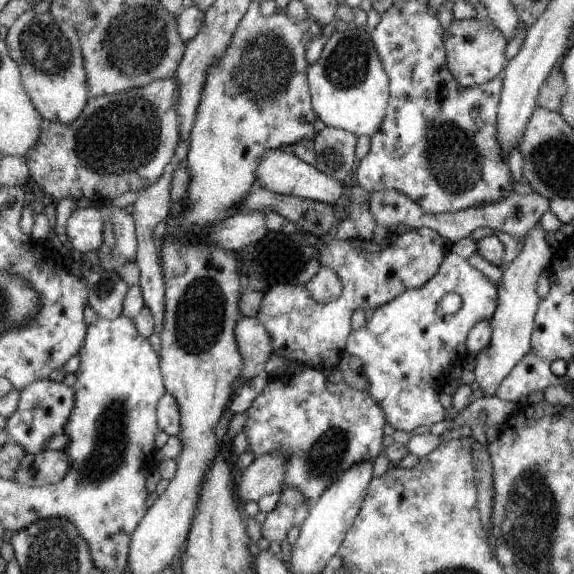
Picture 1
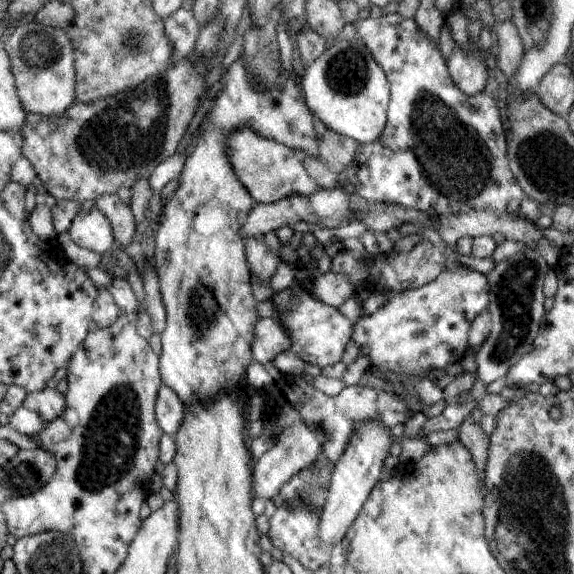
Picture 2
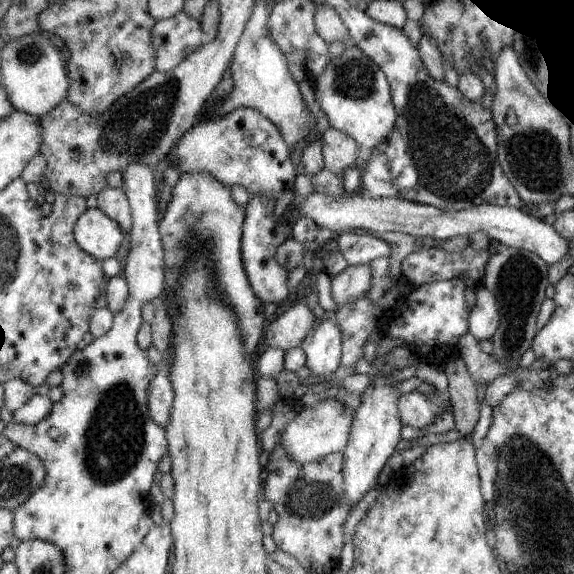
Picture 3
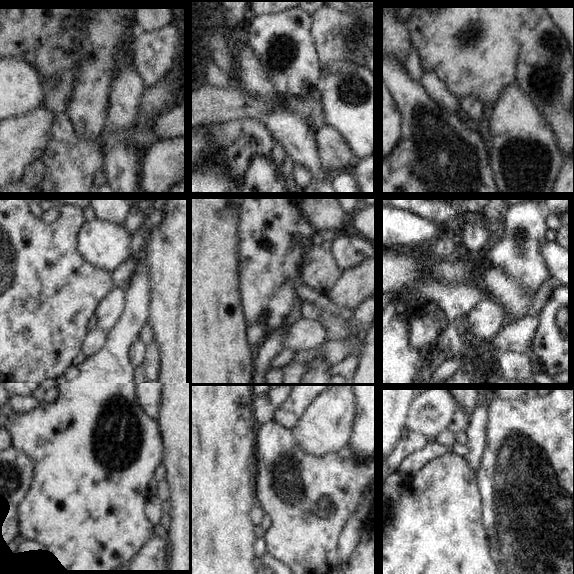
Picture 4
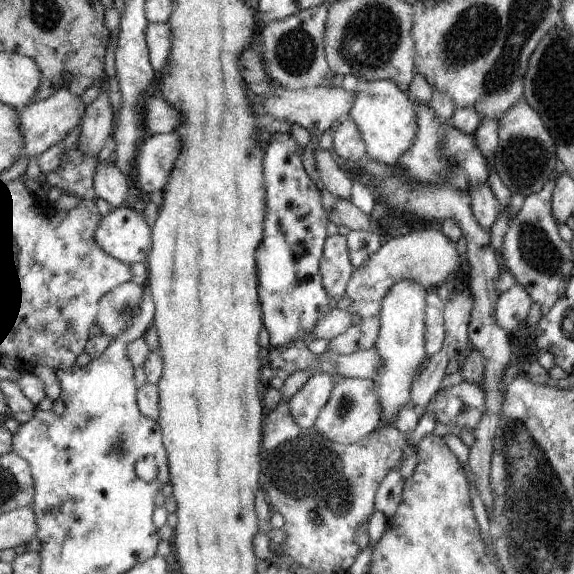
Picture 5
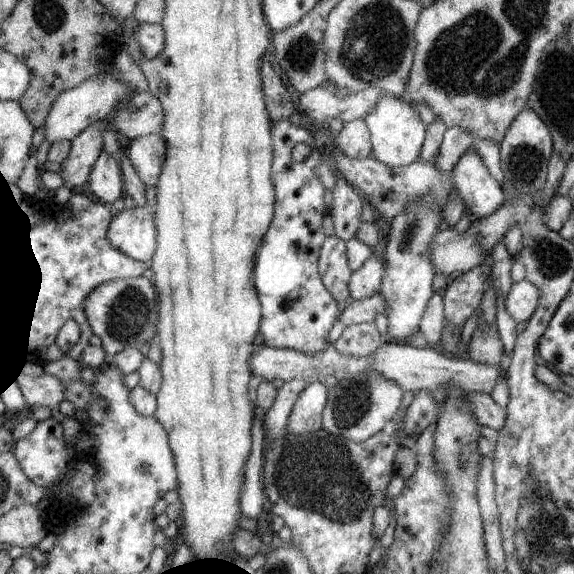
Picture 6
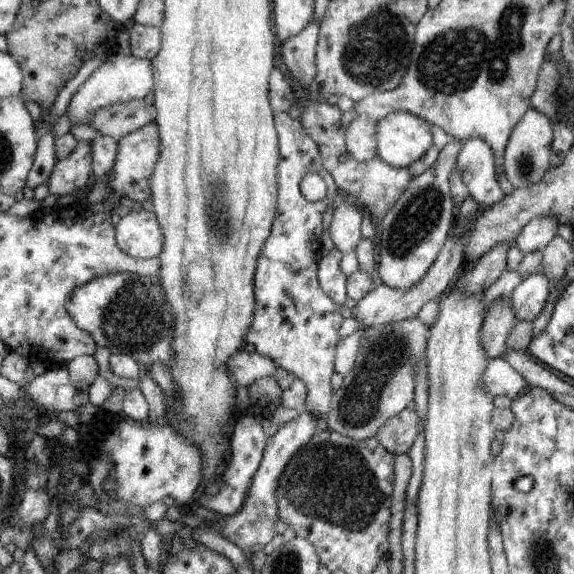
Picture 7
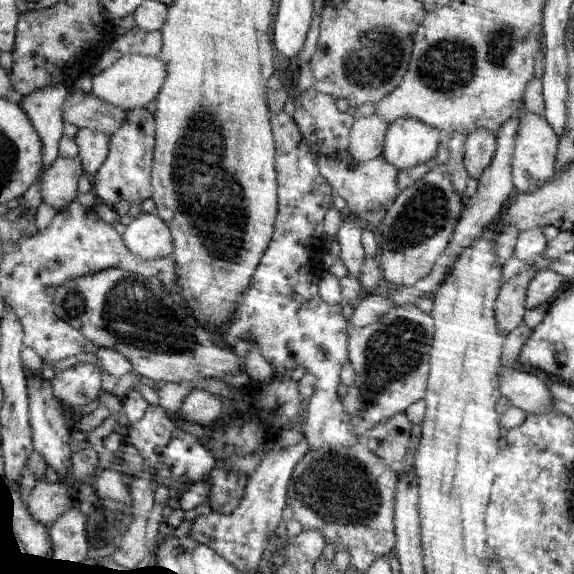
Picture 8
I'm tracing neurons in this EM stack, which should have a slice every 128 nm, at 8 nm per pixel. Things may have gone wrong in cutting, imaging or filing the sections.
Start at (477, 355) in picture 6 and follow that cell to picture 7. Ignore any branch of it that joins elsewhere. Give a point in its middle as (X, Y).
(499, 322)

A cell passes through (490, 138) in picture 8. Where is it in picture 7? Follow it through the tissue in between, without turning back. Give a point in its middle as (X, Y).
(475, 165)

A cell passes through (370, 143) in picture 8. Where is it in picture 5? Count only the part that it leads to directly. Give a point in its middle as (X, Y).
(347, 141)

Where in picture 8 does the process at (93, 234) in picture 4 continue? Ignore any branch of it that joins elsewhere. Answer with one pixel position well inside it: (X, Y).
(148, 236)

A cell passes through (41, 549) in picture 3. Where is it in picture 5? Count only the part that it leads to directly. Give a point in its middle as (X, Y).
(25, 568)

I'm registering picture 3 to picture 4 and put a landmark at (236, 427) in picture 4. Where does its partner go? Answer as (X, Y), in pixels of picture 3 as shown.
(245, 424)

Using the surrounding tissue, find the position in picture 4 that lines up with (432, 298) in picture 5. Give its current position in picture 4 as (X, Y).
(425, 306)

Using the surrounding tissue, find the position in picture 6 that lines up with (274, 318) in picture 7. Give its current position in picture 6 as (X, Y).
(274, 318)

